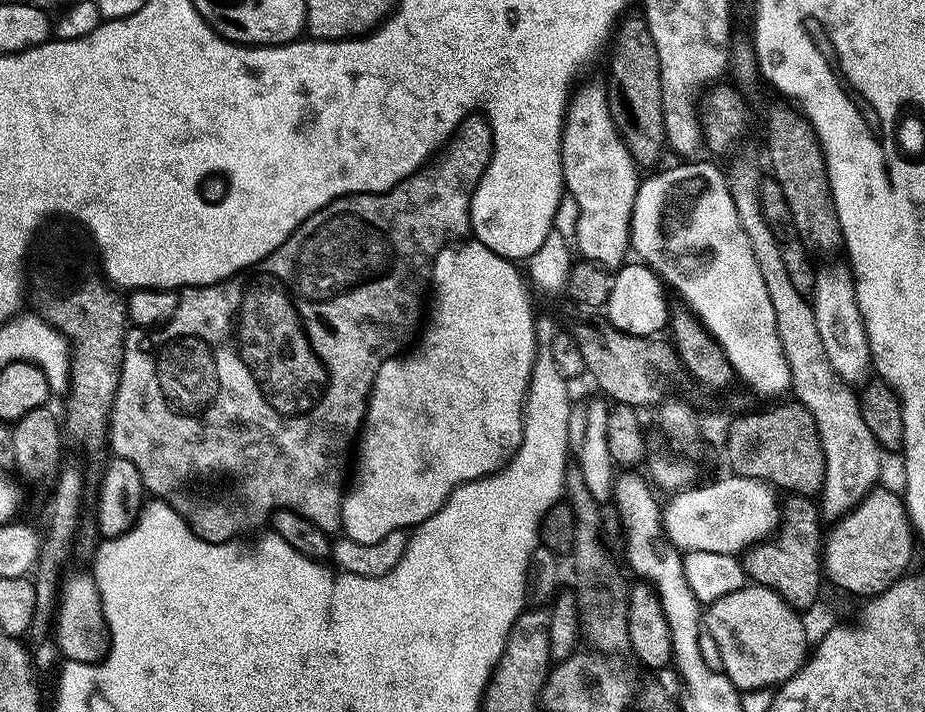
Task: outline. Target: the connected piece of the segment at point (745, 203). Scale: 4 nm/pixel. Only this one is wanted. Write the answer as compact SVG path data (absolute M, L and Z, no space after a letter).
M740 162L728 172L729 196L734 198L738 220L743 233L749 239L750 250L766 283L767 294L773 303L775 324L779 340L786 354L791 372L791 391L795 399L810 410L818 427L819 441L822 442L823 457L826 458L826 478L818 497L818 507L823 517L839 518L854 509L877 485L881 479L882 450L864 422L861 401L849 385L836 374L823 349L822 338L818 335L816 316L811 303L794 289L786 266L782 261L780 244L774 238L761 213L760 181L762 173L750 162Z

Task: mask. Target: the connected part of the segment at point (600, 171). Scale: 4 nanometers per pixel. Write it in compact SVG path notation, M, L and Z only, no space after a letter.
M601 83L579 88L569 99L560 143L565 191L574 196L579 210L574 246L585 261L608 270L618 270L630 252L629 222L640 172L615 128L607 89Z

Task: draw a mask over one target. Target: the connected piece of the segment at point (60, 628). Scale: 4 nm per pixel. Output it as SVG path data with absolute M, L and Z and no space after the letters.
M89 571L63 573L58 587L58 603L55 605L56 624L54 620L54 636L56 644L64 655L65 661L86 662L96 664L103 660L110 651L108 624L104 620L104 607L100 601L100 591L96 585L96 577Z

